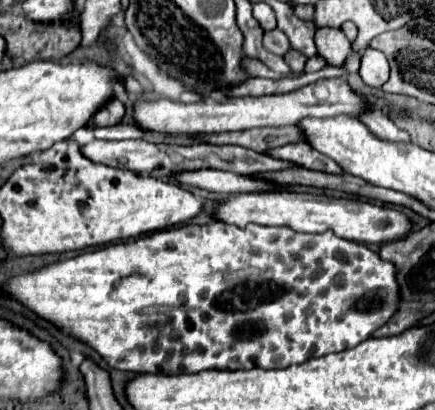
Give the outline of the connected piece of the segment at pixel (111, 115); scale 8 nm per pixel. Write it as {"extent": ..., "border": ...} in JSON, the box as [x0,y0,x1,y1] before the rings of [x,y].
{"extent":[92,98,124,126],"border":[[[110,98],[104,106],[100,106],[96,110],[96,114],[92,116],[94,126],[114,126],[120,124],[124,116],[124,104],[118,98]]]}

